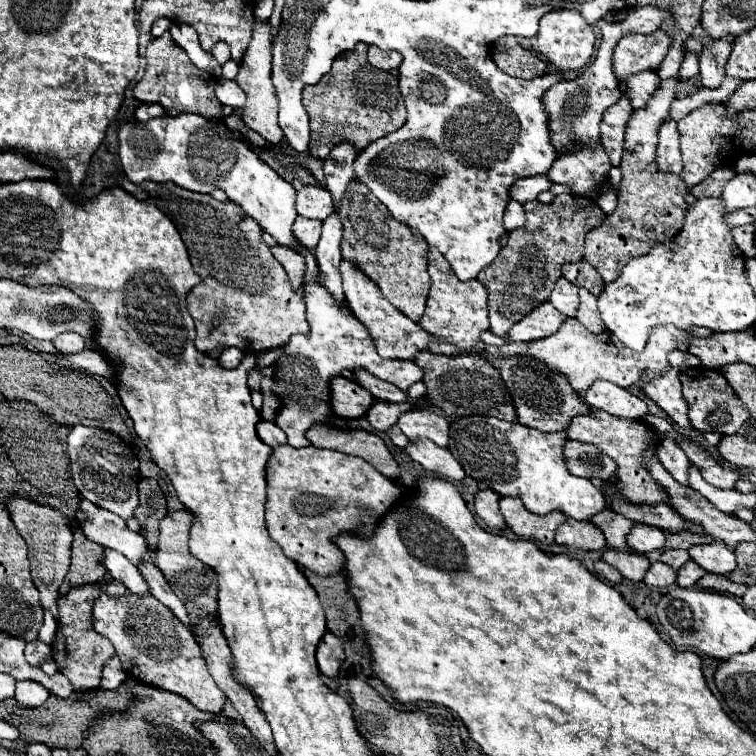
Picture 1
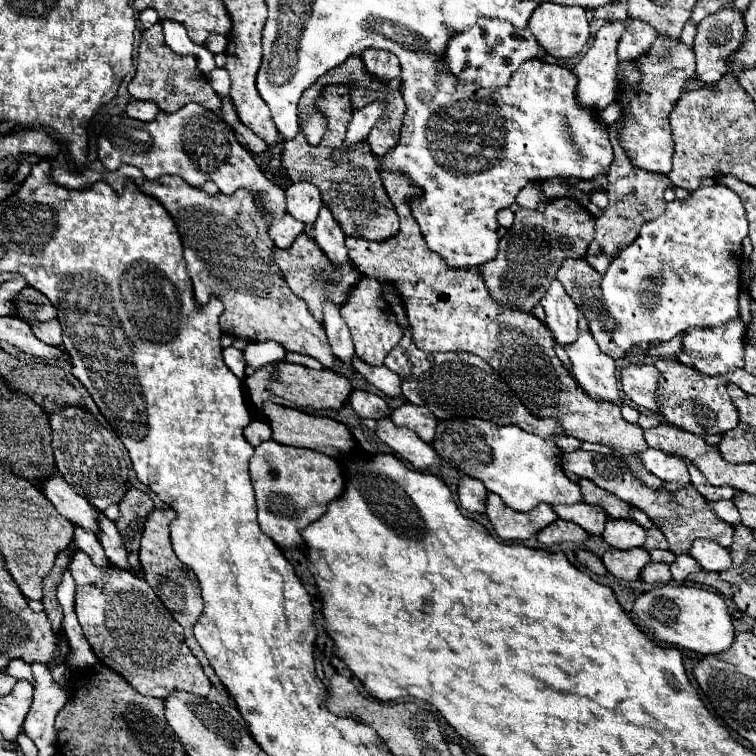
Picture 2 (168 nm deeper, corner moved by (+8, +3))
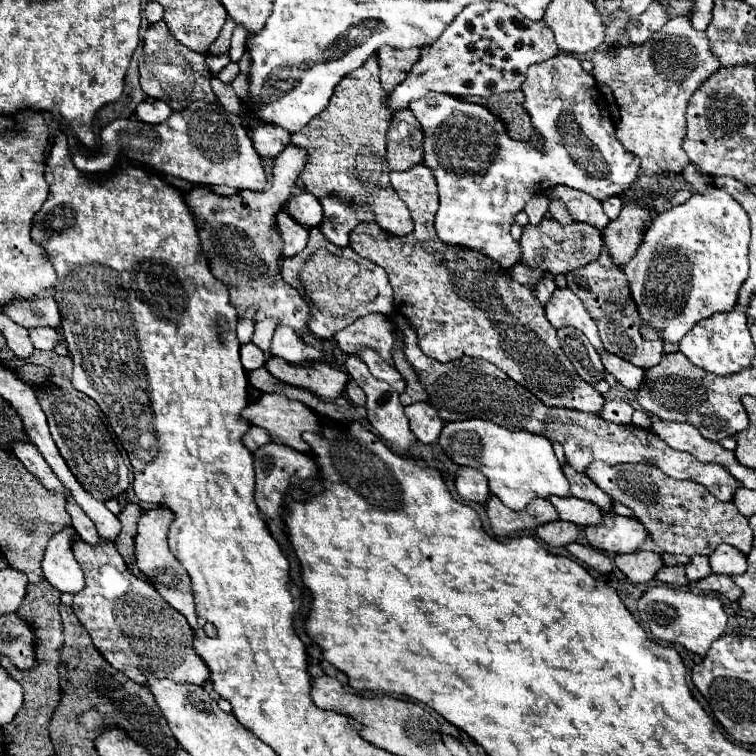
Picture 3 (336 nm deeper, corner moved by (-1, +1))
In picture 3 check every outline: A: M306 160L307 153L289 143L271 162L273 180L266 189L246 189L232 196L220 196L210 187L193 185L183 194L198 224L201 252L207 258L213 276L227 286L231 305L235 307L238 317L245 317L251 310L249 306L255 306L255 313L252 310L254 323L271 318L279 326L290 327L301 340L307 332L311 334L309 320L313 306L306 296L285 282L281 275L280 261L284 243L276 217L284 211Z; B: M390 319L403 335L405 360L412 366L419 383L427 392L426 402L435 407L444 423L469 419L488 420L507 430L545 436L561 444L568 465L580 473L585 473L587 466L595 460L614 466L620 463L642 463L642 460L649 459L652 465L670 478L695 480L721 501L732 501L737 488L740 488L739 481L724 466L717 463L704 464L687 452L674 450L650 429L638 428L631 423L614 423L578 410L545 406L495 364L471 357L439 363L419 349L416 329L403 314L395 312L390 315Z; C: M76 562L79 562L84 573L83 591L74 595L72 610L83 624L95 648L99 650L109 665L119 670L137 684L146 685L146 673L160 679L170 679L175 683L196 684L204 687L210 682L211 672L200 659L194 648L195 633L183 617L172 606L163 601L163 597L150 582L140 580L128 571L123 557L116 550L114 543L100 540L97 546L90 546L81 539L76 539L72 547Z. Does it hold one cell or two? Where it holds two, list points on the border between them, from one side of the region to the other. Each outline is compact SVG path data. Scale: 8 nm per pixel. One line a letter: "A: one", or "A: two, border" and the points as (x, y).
A: one
B: one
C: one

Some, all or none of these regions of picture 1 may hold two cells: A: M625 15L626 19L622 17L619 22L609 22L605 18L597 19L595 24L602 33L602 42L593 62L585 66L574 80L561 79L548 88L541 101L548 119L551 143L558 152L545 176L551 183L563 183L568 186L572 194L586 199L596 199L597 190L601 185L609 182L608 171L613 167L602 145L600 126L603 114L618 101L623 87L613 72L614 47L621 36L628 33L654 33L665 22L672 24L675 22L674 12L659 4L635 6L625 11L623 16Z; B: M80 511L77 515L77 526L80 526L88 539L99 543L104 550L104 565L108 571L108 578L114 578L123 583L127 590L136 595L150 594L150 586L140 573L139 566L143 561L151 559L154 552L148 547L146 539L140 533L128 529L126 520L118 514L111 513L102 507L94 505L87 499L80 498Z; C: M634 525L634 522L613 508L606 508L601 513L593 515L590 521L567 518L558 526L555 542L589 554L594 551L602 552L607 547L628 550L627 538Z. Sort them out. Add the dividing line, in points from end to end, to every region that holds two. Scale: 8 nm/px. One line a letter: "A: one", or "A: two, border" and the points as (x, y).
A: one
B: two, border (105, 548), (118, 550), (138, 567)
C: two, border (590, 521), (601, 530), (608, 546)

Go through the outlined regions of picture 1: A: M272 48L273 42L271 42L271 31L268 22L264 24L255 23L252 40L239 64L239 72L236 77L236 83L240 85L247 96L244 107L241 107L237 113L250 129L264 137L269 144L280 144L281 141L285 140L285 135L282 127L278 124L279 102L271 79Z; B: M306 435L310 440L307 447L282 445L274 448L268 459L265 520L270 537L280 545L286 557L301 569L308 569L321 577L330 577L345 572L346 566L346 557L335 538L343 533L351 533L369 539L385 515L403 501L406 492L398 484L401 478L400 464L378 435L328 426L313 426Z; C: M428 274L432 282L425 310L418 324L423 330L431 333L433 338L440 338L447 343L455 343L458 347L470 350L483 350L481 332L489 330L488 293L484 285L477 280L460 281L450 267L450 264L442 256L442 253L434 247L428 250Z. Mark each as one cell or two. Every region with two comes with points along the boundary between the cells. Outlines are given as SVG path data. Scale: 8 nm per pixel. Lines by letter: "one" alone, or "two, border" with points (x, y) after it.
A: one
B: two, border (310, 444), (359, 456), (386, 477), (397, 481)
C: one

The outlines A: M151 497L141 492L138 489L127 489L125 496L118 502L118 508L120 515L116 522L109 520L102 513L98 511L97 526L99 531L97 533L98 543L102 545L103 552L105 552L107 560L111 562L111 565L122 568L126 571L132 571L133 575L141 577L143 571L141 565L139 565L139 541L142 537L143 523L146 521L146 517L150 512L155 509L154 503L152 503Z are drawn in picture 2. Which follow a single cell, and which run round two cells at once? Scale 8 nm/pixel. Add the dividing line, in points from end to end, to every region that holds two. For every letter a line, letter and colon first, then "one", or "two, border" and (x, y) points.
A: two, border (115, 522), (114, 525), (127, 552), (126, 559), (131, 570)

